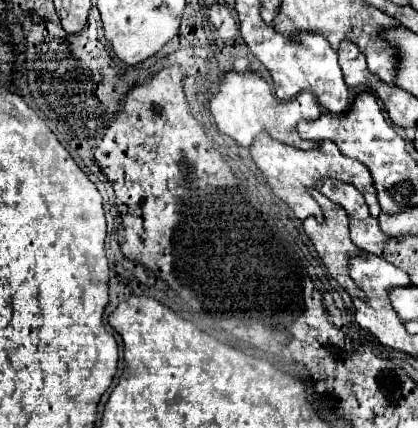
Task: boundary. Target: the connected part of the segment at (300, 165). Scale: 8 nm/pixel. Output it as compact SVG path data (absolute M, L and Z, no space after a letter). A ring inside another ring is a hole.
M258 135L256 137L256 143L252 143L252 147L250 147L250 155L252 155L254 163L260 167L260 171L264 173L264 177L270 183L270 187L274 189L274 193L284 203L288 203L292 207L292 211L296 213L296 217L302 219L302 221L308 219L308 217L316 217L318 221L324 221L324 215L322 215L320 205L308 193L310 189L316 187L316 183L320 179L338 179L342 183L354 185L364 195L370 213L374 217L380 215L380 205L378 205L378 199L376 199L376 189L374 189L370 171L358 159L350 159L350 157L342 155L340 149L336 147L336 143L332 143L332 141L322 141L322 147L320 149L302 151L302 149L284 145L280 141L274 141L268 135Z

